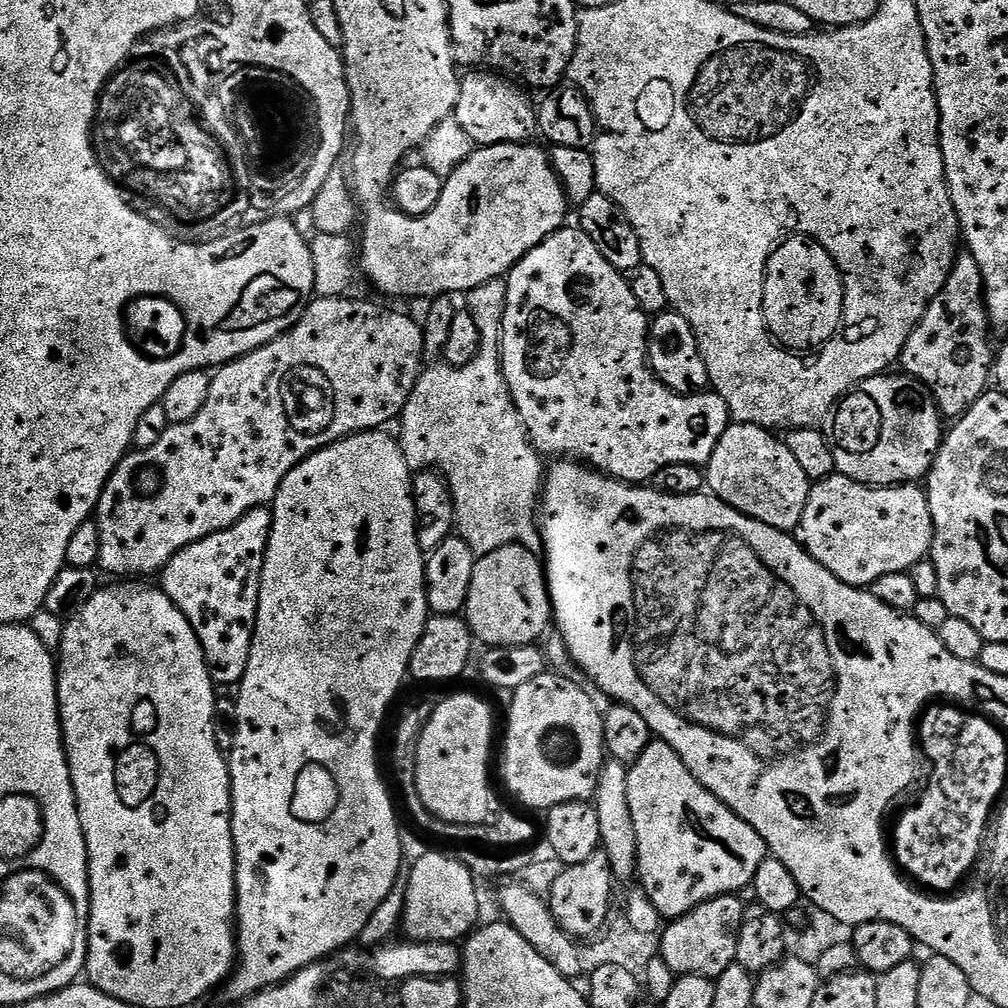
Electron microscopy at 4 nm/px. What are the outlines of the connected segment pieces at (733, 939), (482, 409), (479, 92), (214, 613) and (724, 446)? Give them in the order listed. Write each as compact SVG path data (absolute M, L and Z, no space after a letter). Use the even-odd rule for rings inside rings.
M739 895L719 896L692 908L685 916L667 925L660 940L659 953L676 974L695 974L717 978L736 963L736 947L746 904Z
M507 279L491 280L486 282L478 290L480 296L480 309L475 309L474 315L480 321L480 334L482 343L480 346L479 356L474 357L471 362L461 368L453 367L447 362L436 362L431 366L425 367L421 371L418 382L414 386L414 390L410 394L410 398L406 402L402 413L402 421L404 420L404 429L398 433L400 448L404 452L408 464L413 470L439 470L446 477L448 489L452 492L452 497L456 503L456 528L459 535L467 540L468 545L476 551L477 557L490 554L494 550L503 548L505 544L522 544L525 546L535 545L538 540L538 505L542 500L542 485L546 475L545 465L540 465L542 461L541 453L536 451L531 440L528 439L528 430L524 423L520 421L520 415L516 409L516 403L512 401L512 395L508 389L508 383L504 377L504 369L500 358L500 333L504 322L504 303L506 302L506 290L508 289Z
M472 70L469 73L460 82L454 119L458 126L462 126L462 130L466 130L466 134L470 134L473 145L489 148L495 144L522 144L531 141L535 137L532 135L537 135L538 132L538 108L535 103L532 105L531 98L527 96L529 93L519 83L491 70Z
M265 506L247 512L234 526L221 532L210 534L174 554L170 562L159 573L159 587L186 614L190 626L198 634L204 647L208 667L217 685L239 685L246 674L250 662L250 646L256 633L256 615L260 601L260 579L264 569L264 559L268 549L268 539L272 533L272 510Z
M729 423L726 434L722 434L714 454L708 459L706 484L715 495L725 500L732 508L744 512L758 522L774 526L779 532L792 534L799 529L802 510L806 510L810 481L806 470L802 470L798 458L790 454L787 443L776 436L779 435L773 434L769 429L759 428L756 424Z

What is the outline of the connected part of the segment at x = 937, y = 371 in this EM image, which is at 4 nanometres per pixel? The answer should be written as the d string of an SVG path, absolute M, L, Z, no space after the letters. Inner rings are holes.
M961 251L946 286L929 302L926 314L913 330L899 359L905 373L934 390L945 417L963 416L979 396L989 391L994 376L994 325L988 310L984 274L971 252Z

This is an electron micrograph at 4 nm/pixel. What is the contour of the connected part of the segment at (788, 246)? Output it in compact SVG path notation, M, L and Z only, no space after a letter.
M792 234L773 252L768 260L768 270L764 273L764 310L768 331L789 350L819 350L841 331L844 278L840 265L821 241L803 234Z

